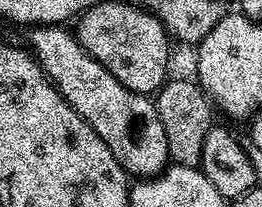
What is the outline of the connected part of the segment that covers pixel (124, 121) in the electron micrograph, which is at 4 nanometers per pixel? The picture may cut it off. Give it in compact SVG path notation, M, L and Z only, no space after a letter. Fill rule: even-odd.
M66 26L36 27L30 34L30 50L43 66L43 72L63 94L63 100L109 145L109 153L113 153L128 176L160 174L169 163L169 141L165 141L165 125L161 125L161 117L157 117L154 102L146 95L125 89L105 65L85 53Z

